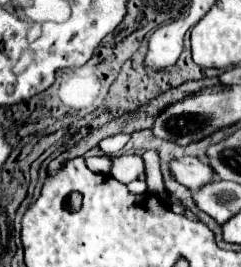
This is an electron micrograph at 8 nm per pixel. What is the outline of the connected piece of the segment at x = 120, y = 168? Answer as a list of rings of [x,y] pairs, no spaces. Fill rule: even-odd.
[[[119,154],[111,162],[109,176],[127,184],[127,182],[135,180],[143,170],[145,170],[143,168],[143,158],[139,154]]]

